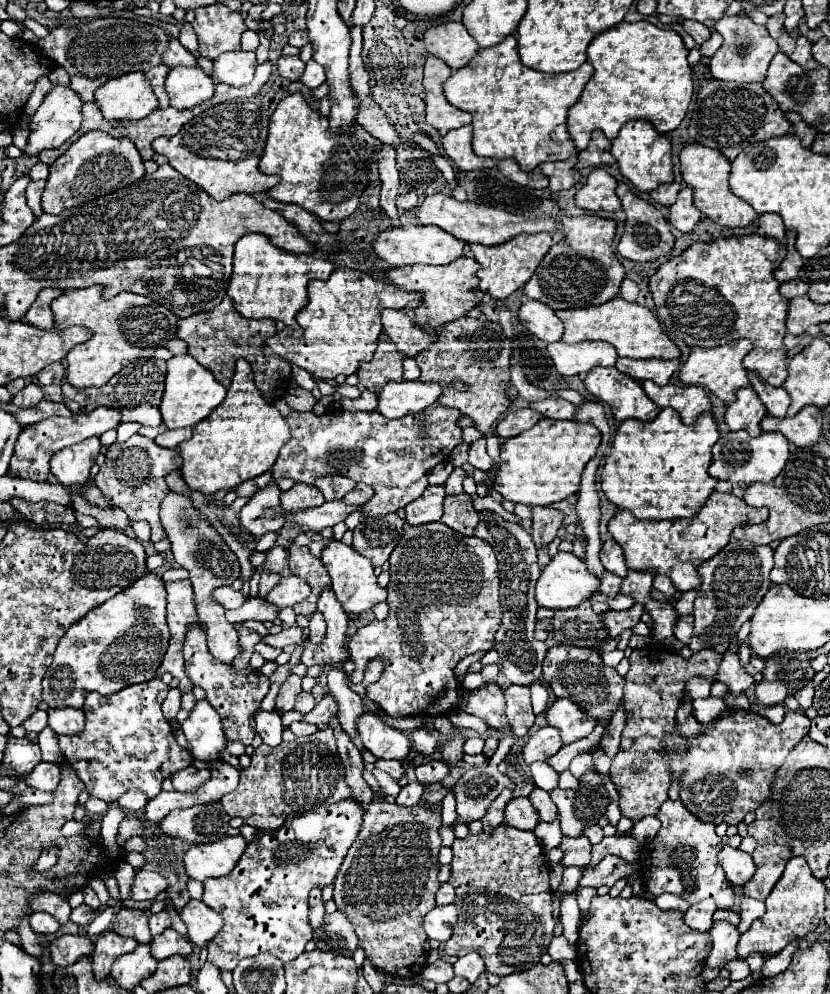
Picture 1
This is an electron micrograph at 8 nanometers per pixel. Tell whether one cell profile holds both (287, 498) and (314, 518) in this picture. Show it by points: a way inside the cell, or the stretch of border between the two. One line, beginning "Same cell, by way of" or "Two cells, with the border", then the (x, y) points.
Two cells, with the border (285, 511), (308, 511), (309, 509), (320, 507), (325, 502)

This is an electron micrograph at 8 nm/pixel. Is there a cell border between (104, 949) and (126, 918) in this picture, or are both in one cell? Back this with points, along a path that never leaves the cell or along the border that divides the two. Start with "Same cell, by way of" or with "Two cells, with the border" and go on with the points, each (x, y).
Two cells, with the border (110, 930), (113, 930), (115, 933), (117, 933), (117, 935), (122, 935), (126, 938), (133, 938), (135, 939), (135, 941), (137, 941), (138, 944)

